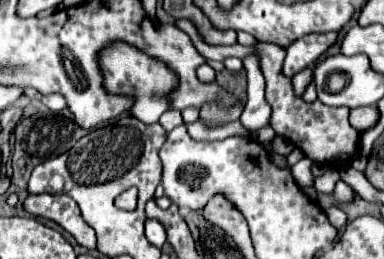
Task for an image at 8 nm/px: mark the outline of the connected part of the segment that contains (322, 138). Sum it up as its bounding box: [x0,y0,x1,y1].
[176,21,360,169]

